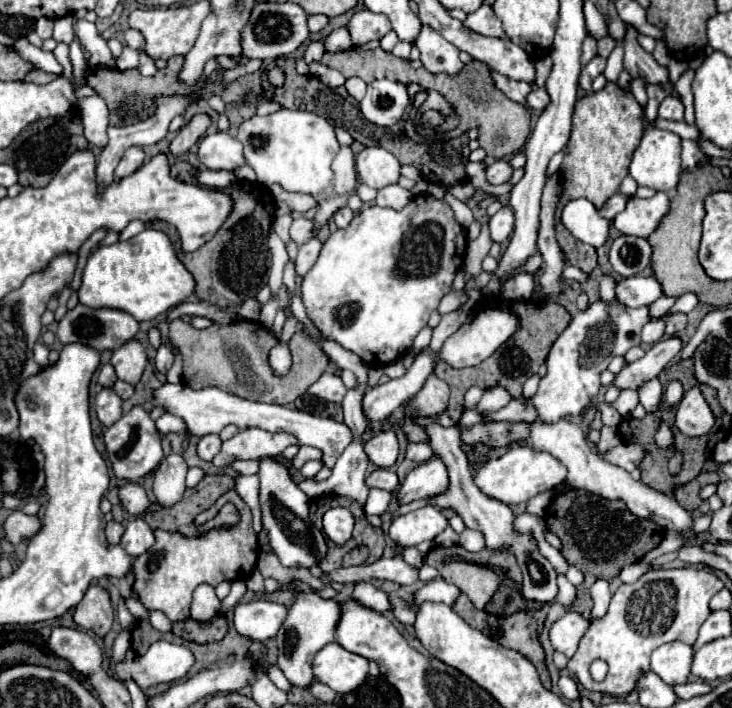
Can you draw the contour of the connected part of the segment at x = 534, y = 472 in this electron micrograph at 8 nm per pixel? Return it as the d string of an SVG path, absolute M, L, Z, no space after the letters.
M521 444L511 446L501 458L489 460L479 472L475 472L477 488L495 500L501 500L503 504L527 502L529 498L541 492L561 486L565 478L567 478L567 468L555 456L551 456L549 452L533 450L531 446L521 446Z

